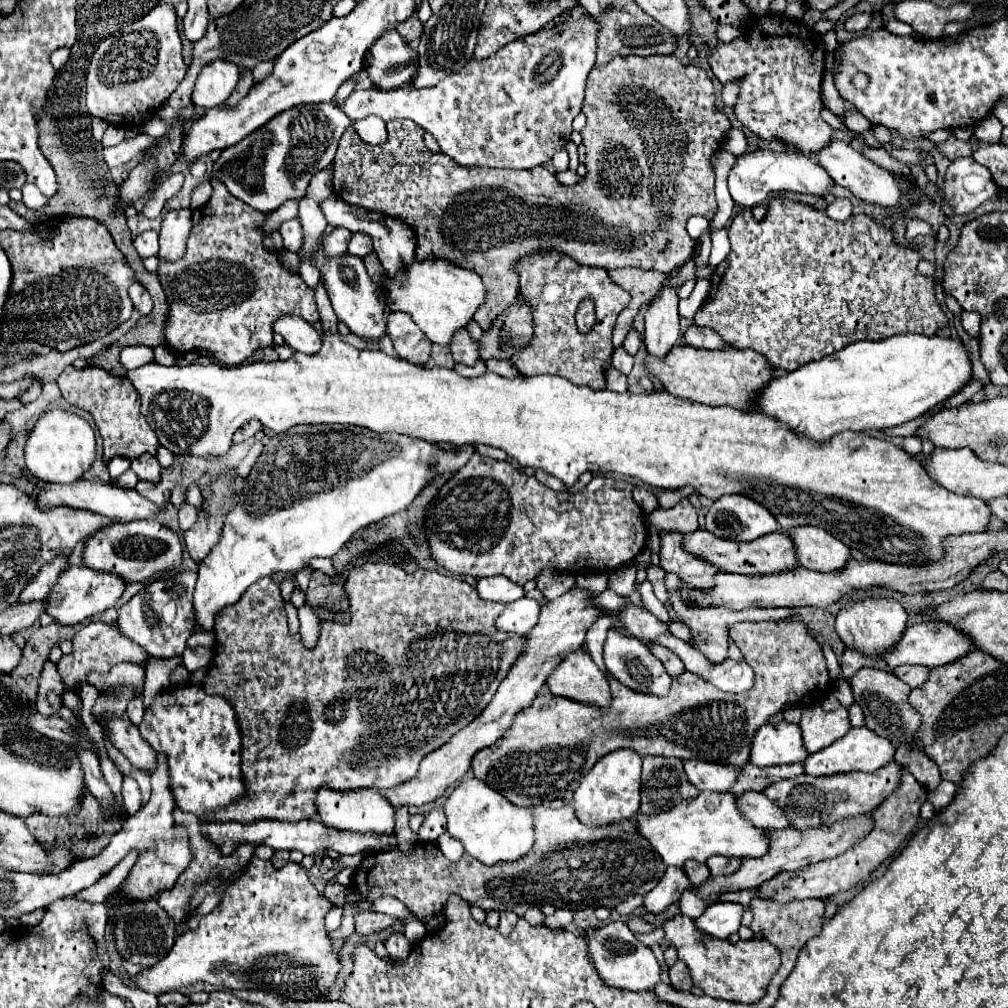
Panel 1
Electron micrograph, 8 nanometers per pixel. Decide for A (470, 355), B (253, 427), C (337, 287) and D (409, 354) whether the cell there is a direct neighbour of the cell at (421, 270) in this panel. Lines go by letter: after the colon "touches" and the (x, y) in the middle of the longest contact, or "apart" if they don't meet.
A: touches (454, 333)
B: apart
C: touches (385, 300)
D: touches (415, 324)

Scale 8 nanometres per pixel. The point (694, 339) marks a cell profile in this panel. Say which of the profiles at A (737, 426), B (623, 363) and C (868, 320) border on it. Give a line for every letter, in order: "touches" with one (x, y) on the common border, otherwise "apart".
A: apart
B: apart
C: touches (714, 330)

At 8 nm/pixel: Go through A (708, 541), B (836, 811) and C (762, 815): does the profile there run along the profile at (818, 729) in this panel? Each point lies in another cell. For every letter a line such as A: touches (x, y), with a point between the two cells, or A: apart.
A: apart
B: apart
C: apart

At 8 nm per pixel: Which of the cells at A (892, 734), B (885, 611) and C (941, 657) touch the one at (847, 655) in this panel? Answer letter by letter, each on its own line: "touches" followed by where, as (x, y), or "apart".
A: touches (870, 667)
B: touches (859, 651)
C: touches (885, 662)

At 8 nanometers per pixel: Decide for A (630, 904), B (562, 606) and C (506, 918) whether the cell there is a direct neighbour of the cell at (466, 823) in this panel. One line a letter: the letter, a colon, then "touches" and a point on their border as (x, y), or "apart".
A: apart
B: touches (460, 780)
C: apart

